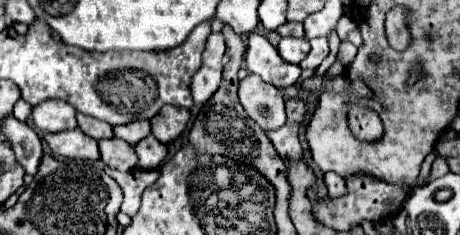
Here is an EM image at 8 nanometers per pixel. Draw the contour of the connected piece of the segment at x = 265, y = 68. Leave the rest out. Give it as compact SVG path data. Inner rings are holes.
M251 32L247 38L245 62L249 72L259 74L265 82L277 88L295 86L301 78L301 68L297 64L289 64L283 58L279 58L279 52L259 32Z

